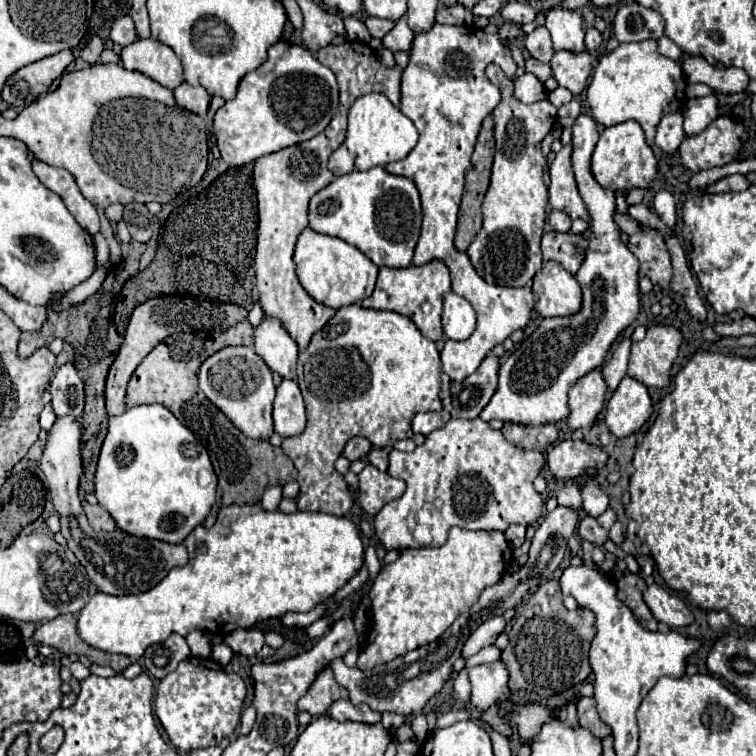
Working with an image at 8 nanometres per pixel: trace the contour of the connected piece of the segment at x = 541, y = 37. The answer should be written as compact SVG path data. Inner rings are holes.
M545 26L535 28L531 34L525 36L525 48L529 50L529 54L541 62L549 62L553 56L553 44L551 44L551 36L549 30Z

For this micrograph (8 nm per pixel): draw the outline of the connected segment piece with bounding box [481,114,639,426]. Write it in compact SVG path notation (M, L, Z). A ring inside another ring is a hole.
M581 114L571 128L575 180L589 210L589 228L583 232L589 250L585 250L585 262L575 274L583 286L583 308L573 316L543 318L539 328L503 360L497 390L481 412L485 422L497 418L523 426L543 426L565 420L569 416L569 388L583 374L603 364L611 344L639 314L639 260L621 242L619 226L613 220L615 194L601 188L591 174L591 154L599 138L597 124L591 116Z

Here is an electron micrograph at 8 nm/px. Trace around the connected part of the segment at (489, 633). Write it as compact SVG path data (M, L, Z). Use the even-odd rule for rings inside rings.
M493 616L489 620L485 620L465 642L463 652L461 652L463 658L469 658L469 656L477 654L481 648L495 644L495 638L503 632L503 628L505 628L505 618L503 616Z

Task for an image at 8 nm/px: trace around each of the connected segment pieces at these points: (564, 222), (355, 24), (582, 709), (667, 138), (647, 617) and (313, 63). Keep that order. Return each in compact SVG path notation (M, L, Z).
M551 210L551 214L549 214L549 224L551 224L551 228L557 230L557 232L569 232L569 228L571 228L571 218L569 218L565 212L561 212L561 210Z
M347 16L347 18L343 18L343 22L345 22L345 32L347 32L349 40L363 42L363 44L371 42L371 34L369 34L367 26L361 20L357 20L353 16Z
M581 698L577 702L577 716L579 716L579 726L587 728L593 736L605 738L611 734L611 728L607 724L603 724L599 718L593 698Z
M681 112L663 116L663 120L657 126L657 136L655 136L655 144L661 148L661 152L665 152L669 156L675 154L679 150L679 144L683 138L685 138L685 132L683 132Z
M625 574L617 580L617 596L625 602L625 606L629 606L633 610L633 614L637 616L637 620L641 622L641 626L645 630L657 630L657 620L653 618L651 610L645 606L643 602L643 590L647 588L645 580L639 574Z
M285 40L269 48L267 60L239 82L237 96L215 114L215 138L221 158L231 166L243 166L265 154L301 144L323 132L339 106L335 74L315 54Z

